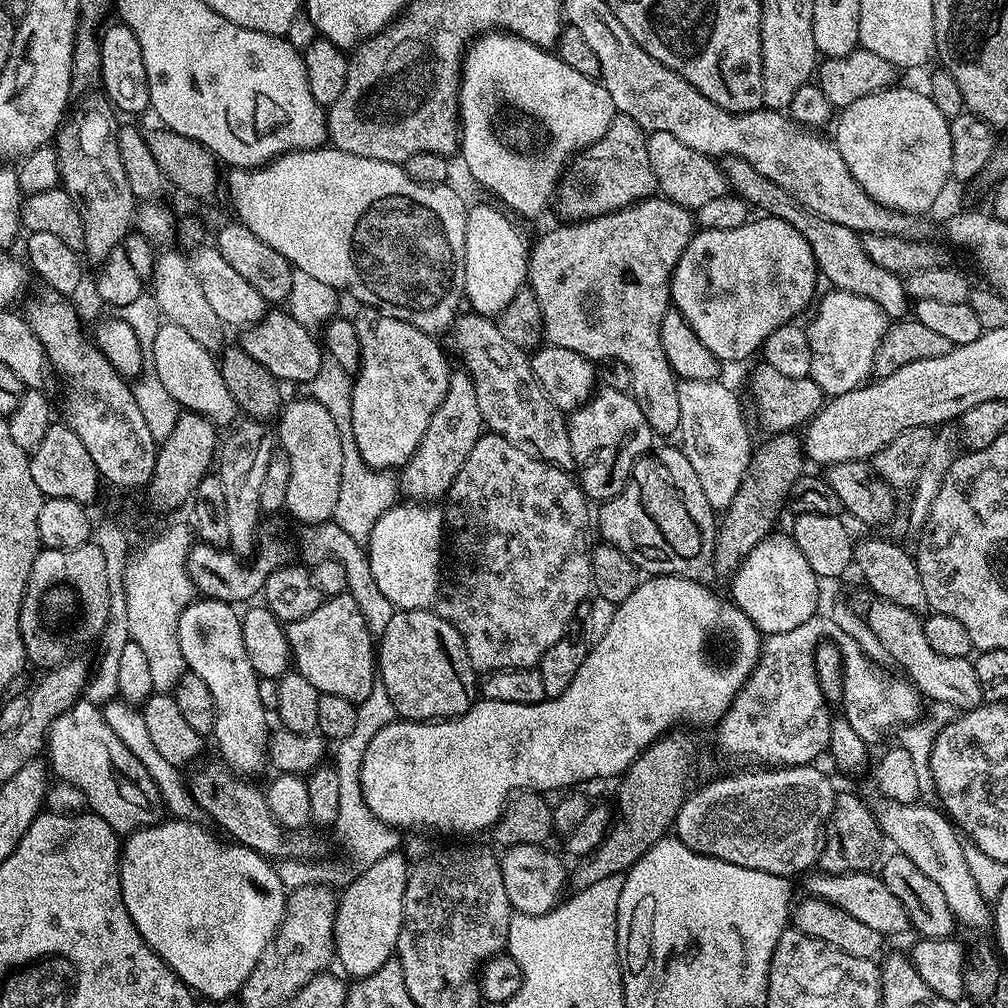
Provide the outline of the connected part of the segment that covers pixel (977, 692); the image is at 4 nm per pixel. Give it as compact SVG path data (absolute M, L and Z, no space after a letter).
M873 599L873 604L866 611L866 619L872 634L878 639L883 649L889 652L910 672L911 681L920 692L934 700L941 700L956 710L967 710L981 707L986 700L986 691L979 672L971 659L946 658L946 654L938 654L938 650L927 638L921 613L911 608L896 604L893 600Z

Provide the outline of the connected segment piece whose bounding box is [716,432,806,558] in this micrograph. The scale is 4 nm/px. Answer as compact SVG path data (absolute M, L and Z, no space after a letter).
M792 432L777 433L769 437L770 440L766 444L762 445L761 443L755 449L748 483L742 488L731 507L723 515L719 536L716 539L717 551L724 552L724 550L729 550L730 553L740 556L740 558L746 558L765 537L773 533L775 529L773 527L784 508L787 498L789 500L805 471L805 469L803 470L804 464L806 465L804 444L798 436L795 436L796 434Z

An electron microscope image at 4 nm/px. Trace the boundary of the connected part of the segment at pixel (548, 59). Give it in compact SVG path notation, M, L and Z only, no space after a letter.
M493 30L481 35L467 49L466 52L466 96L468 92L468 138L466 148L462 158L468 163L468 170L473 181L477 180L480 184L485 184L490 191L502 199L508 200L512 204L528 212L535 208L540 208L548 200L548 183L556 176L556 168L560 168L564 163L571 161L577 154L583 153L592 145L599 143L600 140L608 136L618 113L616 104L612 100L612 95L604 87L599 79L591 80L589 73L577 67L575 63L564 60L555 51L547 48L539 48L537 44L532 44L529 40L523 40L520 36L513 36L510 32Z

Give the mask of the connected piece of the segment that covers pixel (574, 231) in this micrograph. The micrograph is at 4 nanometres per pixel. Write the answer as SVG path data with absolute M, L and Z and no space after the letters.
M645 198L639 202L629 203L627 206L621 207L619 210L609 211L606 216L597 216L579 222L564 222L561 228L552 228L545 234L544 238L537 242L530 252L530 284L536 287L538 295L544 299L548 308L546 308L546 322L548 332L552 334L551 343L558 348L566 350L574 350L578 354L582 354L586 359L593 362L613 362L621 360L629 364L636 375L639 391L644 391L642 395L643 403L646 405L648 420L651 422L653 429L657 433L660 432L676 432L680 428L680 423L686 420L686 405L682 399L682 384L678 379L676 371L672 369L672 363L668 361L666 345L666 321L668 316L668 304L674 300L674 277L676 269L680 267L680 260L684 257L684 251L688 249L688 243L692 240L694 233L698 228L698 220L689 209L683 205L667 198Z

